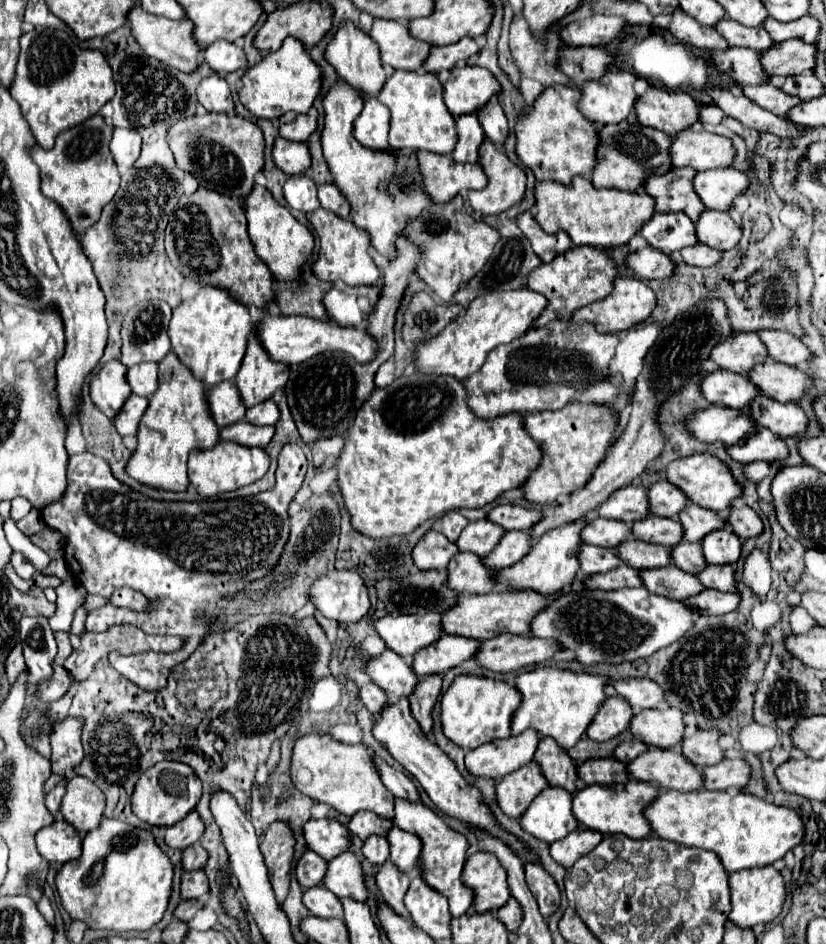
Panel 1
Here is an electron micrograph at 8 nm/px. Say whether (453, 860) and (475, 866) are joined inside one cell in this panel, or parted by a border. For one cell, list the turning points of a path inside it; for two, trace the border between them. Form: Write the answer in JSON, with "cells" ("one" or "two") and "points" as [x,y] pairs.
{"cells":"two","points":[[468,858],[463,868],[461,880],[466,887],[472,888],[472,893],[474,893],[472,911]]}

